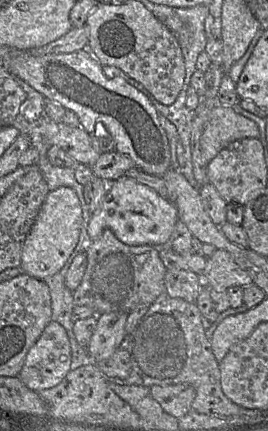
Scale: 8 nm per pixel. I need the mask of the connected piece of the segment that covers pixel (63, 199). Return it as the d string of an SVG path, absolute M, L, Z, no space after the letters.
M70 187L50 191L22 248L20 268L23 273L43 280L59 272L78 244L82 223L82 208L77 193Z

